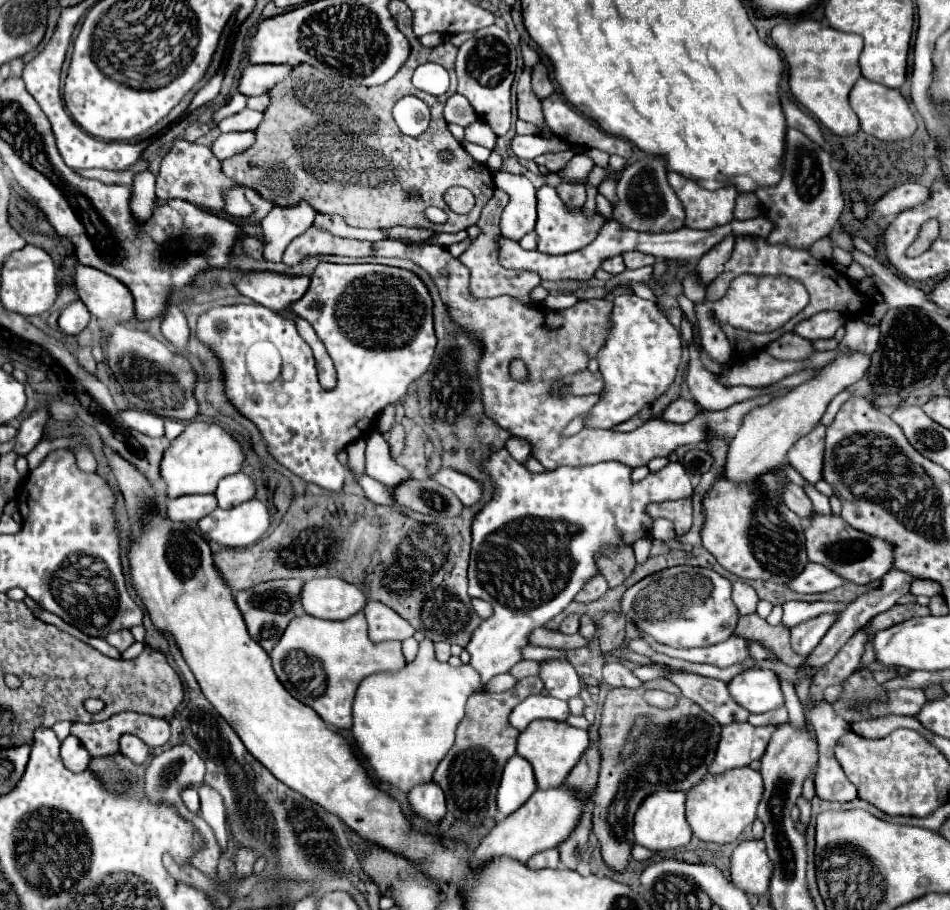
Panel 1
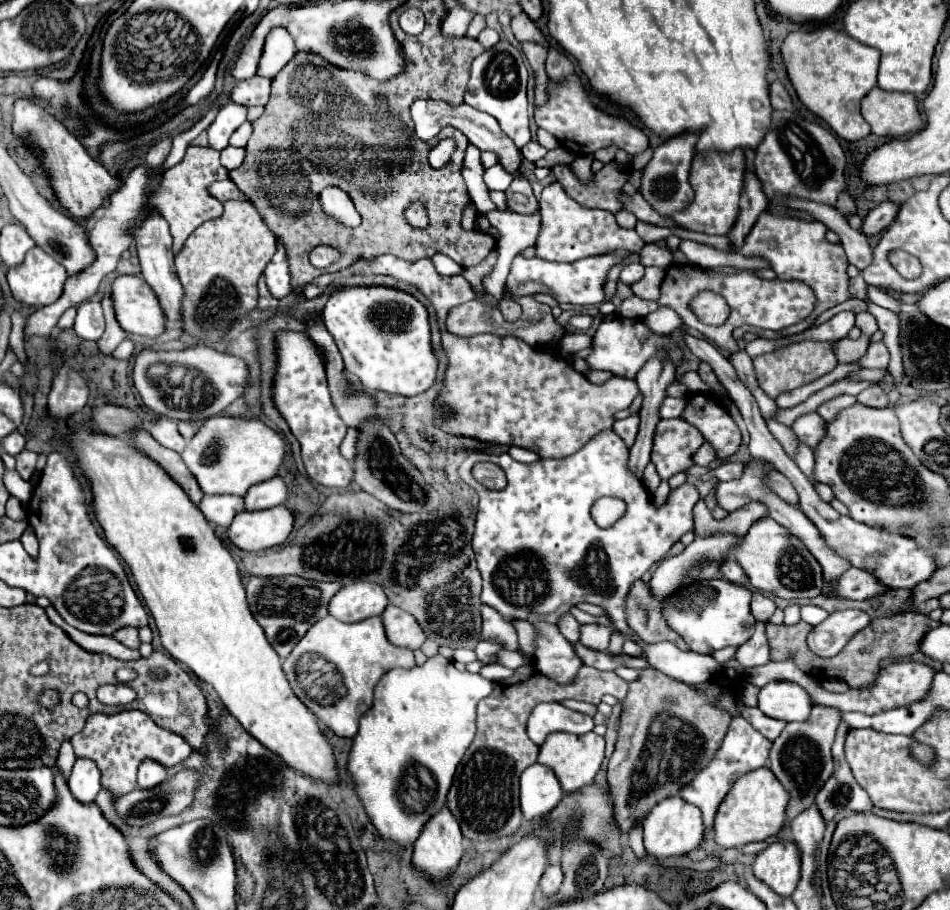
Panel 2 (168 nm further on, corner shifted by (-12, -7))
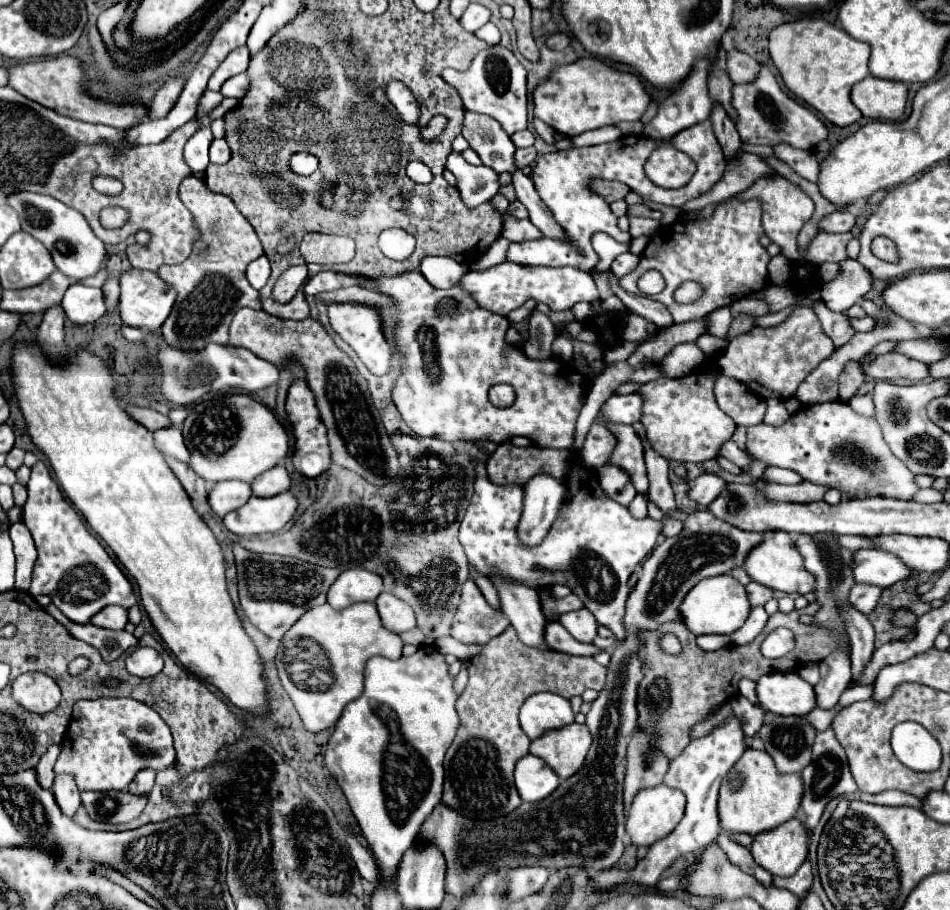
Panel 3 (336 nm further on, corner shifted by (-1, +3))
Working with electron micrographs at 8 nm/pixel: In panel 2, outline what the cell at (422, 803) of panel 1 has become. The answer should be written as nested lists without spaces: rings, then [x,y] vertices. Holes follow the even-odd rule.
[[[444,806],[422,828],[412,854],[412,864],[434,880],[452,874],[462,858],[464,836],[452,812]]]

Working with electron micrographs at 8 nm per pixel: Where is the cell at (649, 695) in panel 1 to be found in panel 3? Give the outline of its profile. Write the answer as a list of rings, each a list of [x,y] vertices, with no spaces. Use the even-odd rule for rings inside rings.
[[[547,622],[545,624],[545,642],[557,650],[557,652],[569,652],[569,654],[577,654],[577,656],[593,656],[599,652],[599,648],[595,648],[593,644],[583,644],[577,642],[559,622]]]

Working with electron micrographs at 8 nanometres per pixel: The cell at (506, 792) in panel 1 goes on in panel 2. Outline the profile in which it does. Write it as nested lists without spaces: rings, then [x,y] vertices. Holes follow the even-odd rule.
[[[532,764],[520,776],[520,810],[526,822],[540,820],[562,800],[564,792],[550,768]]]

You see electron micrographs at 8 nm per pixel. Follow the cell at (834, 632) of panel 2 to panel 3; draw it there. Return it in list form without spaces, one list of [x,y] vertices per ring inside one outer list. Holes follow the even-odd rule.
[[[855,584],[851,590],[851,604],[863,614],[871,614],[873,608],[877,606],[881,592],[883,588],[875,584]]]

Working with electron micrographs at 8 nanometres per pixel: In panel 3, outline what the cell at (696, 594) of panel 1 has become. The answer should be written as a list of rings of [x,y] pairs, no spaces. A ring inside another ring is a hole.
[[[729,574],[719,578],[705,578],[683,600],[681,616],[693,634],[733,634],[749,616],[749,600],[745,588]]]

